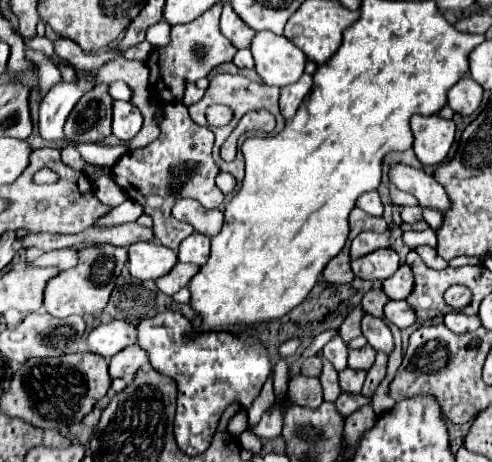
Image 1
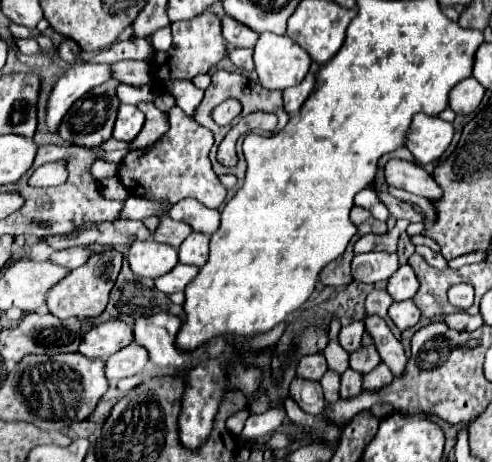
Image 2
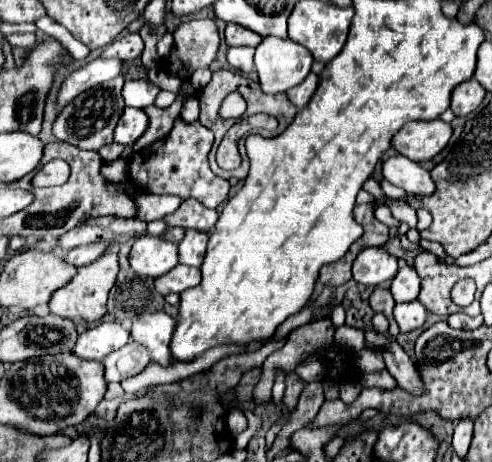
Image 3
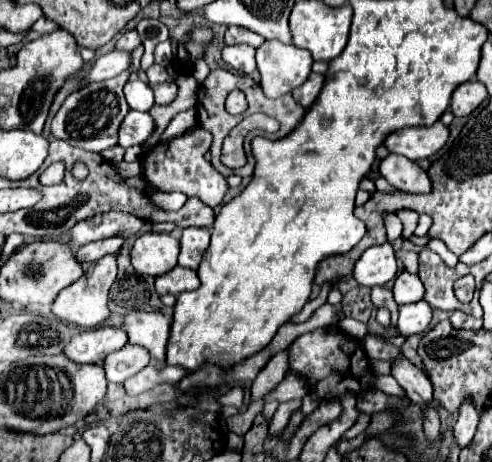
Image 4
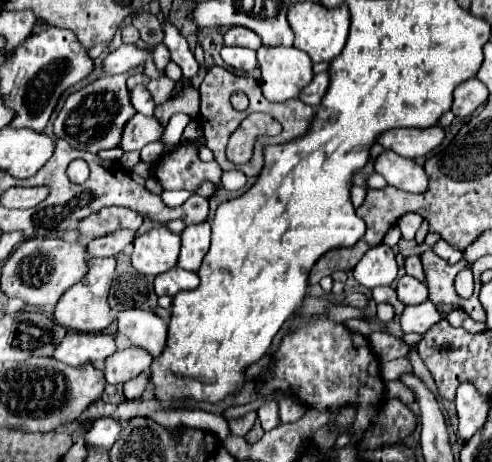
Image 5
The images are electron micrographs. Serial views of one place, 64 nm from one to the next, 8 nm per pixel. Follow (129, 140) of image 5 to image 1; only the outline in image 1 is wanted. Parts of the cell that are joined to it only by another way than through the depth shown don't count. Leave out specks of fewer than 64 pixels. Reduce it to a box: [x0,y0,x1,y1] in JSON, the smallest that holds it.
[112,100,142,140]

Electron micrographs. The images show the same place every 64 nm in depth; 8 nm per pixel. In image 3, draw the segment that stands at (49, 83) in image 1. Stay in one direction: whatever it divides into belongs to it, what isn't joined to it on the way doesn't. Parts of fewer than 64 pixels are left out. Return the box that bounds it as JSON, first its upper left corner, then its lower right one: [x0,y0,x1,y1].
[5,33,37,49]

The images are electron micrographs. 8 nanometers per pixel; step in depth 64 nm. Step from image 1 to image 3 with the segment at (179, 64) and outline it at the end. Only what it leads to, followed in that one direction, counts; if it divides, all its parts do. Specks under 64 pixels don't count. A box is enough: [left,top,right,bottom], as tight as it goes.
[174,20,220,76]

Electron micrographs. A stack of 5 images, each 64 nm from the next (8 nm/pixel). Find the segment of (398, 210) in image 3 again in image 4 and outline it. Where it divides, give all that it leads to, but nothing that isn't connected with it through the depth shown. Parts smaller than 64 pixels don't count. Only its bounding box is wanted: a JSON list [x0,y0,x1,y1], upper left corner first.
[398,210,418,238]

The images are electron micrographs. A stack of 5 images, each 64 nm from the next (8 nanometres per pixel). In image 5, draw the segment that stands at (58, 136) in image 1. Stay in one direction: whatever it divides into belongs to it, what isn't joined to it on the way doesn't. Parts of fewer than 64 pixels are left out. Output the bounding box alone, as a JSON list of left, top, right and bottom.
[104,44,160,78]

